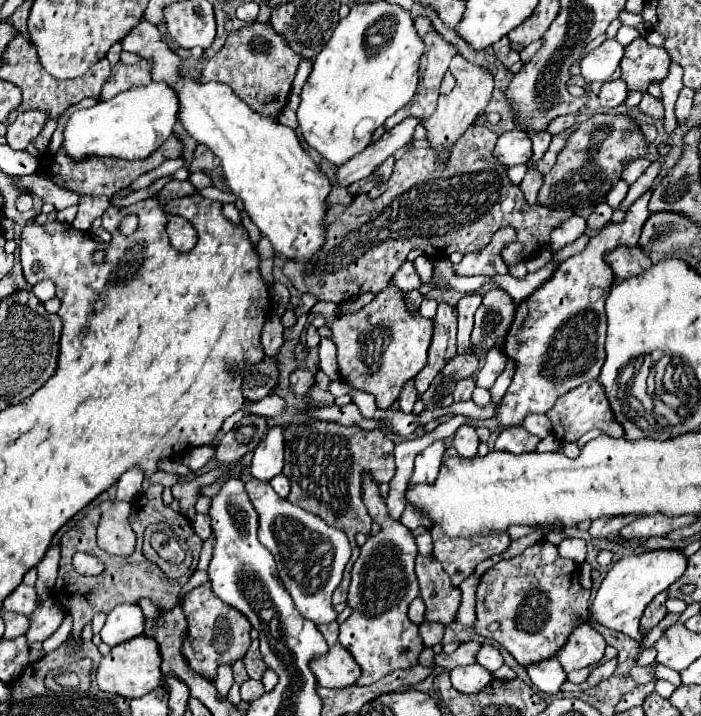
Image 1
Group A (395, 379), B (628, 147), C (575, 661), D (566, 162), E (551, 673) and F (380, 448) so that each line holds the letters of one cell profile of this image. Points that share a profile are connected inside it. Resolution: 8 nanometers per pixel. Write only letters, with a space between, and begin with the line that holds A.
A
B D
C
E
F

